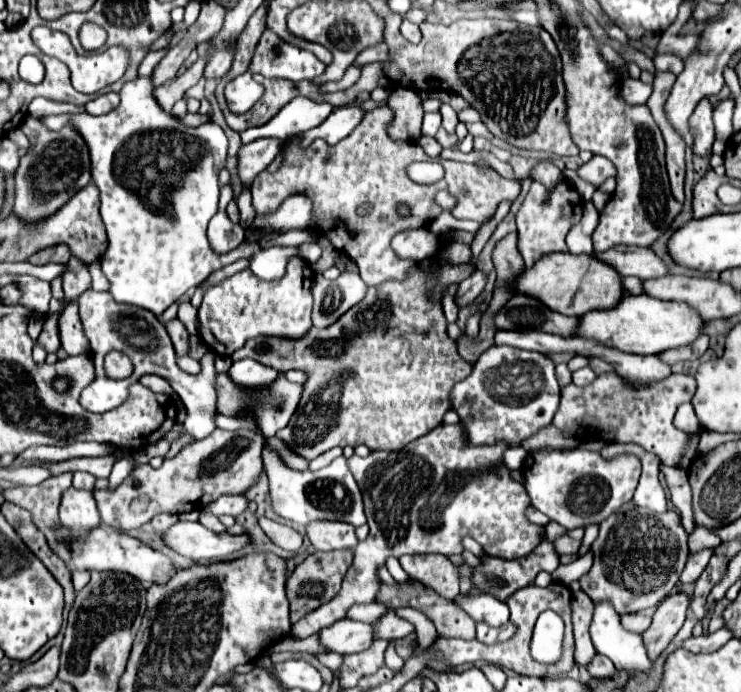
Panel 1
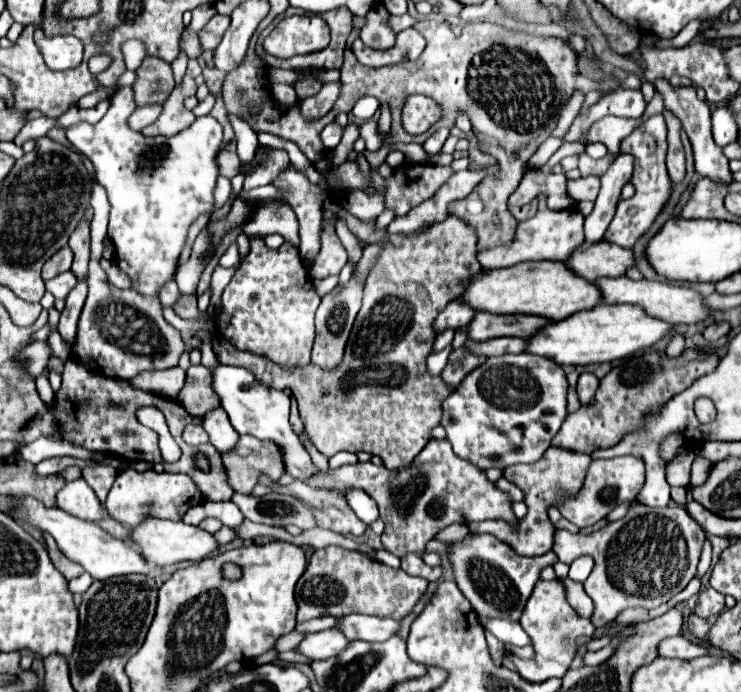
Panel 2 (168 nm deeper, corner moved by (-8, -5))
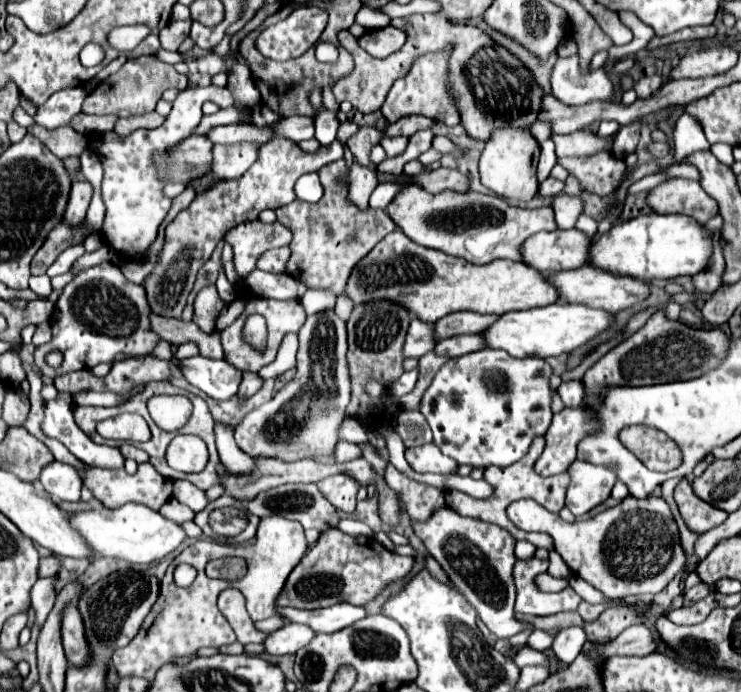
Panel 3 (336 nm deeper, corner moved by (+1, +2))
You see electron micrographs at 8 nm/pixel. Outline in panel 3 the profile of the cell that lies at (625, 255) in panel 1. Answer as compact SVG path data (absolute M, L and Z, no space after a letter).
M578 229L536 233L522 245L522 257L526 265L536 267L544 275L560 273L590 265L592 237Z

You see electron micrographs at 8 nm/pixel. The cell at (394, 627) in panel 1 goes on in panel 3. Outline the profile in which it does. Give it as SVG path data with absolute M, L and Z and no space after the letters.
M348 603L332 605L328 609L316 611L300 611L300 609L278 609L278 613L292 623L304 623L312 627L316 633L336 633L344 627L354 625L356 621L364 619L368 613L364 607L354 607Z

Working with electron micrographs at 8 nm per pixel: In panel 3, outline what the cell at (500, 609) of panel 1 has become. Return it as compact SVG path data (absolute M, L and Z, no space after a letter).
M536 629L536 631L532 631L530 633L530 637L528 637L528 641L526 641L532 649L538 649L538 651L546 651L550 645L552 645L552 639L548 637L548 633L546 631L540 631L540 629Z

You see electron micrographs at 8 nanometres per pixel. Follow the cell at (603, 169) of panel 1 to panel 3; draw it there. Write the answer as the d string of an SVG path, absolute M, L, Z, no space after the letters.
M548 177L546 181L542 181L540 183L540 193L542 195L558 195L560 191L564 189L564 183L562 181L558 181L558 179L554 179L554 177Z

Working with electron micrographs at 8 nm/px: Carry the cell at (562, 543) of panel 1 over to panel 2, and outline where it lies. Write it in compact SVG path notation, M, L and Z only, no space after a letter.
M635 502L627 516L615 522L609 522L601 530L593 534L571 534L567 530L555 530L553 534L553 550L561 562L570 565L579 556L591 556L595 566L591 576L585 580L585 592L591 596L595 610L591 616L593 626L609 624L621 610L625 608L657 608L667 602L671 596L681 592L689 580L695 576L695 568L701 556L701 548L705 542L705 532L701 526L687 514L683 506L665 506L665 508L649 508Z

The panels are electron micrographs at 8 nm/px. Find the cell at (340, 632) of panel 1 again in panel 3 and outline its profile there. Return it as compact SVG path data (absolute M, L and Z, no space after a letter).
M286 623L282 629L274 631L268 635L266 653L270 655L294 655L302 647L306 647L316 633L308 625L298 625L298 623Z

